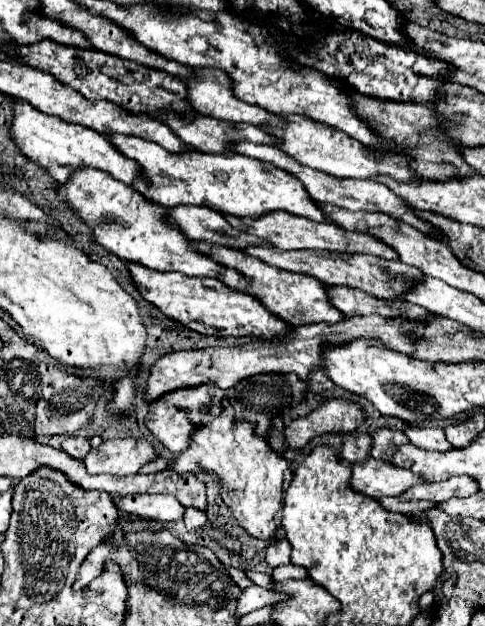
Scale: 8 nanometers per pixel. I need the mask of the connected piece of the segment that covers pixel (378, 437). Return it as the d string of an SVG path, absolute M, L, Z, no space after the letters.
M379 428L371 432L371 438L373 438L371 458L377 460L391 460L391 454L397 450L397 446L409 442L401 430L391 430L391 428Z

